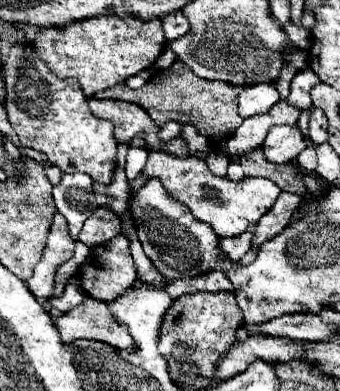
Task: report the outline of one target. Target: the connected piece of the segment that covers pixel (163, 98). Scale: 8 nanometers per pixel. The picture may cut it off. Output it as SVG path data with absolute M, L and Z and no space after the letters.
M176 61L172 67L164 71L156 71L150 81L134 91L126 83L114 85L112 89L104 89L102 93L96 93L98 99L120 99L128 103L140 105L144 111L148 111L150 119L156 125L164 125L166 121L182 121L188 125L194 125L202 135L206 135L212 143L220 143L222 139L228 139L238 125L242 125L242 117L238 115L238 95L242 87L222 83L222 81L206 81L194 75L182 61Z

